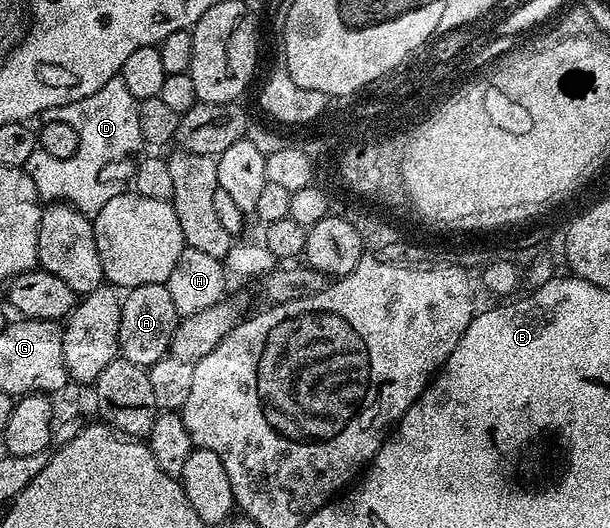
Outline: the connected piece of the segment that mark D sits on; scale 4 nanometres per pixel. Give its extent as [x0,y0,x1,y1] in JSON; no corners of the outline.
[24,77,144,217]

